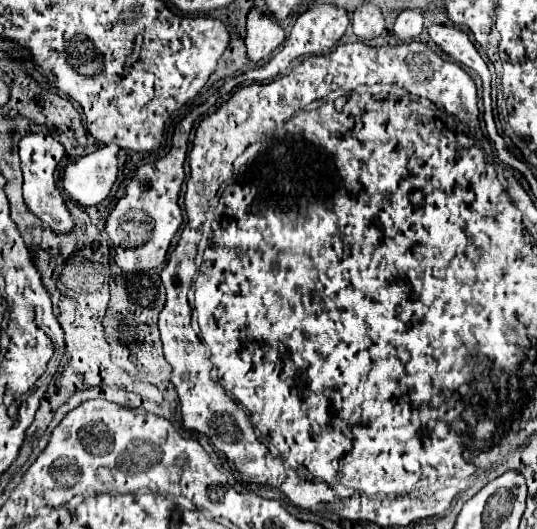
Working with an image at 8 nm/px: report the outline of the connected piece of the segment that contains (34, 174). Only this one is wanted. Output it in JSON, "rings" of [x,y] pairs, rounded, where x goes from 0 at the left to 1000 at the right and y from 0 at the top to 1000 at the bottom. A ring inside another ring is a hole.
{"rings":[[[48,253],[37,265],[37,318],[45,329],[45,382],[82,423],[93,427],[101,442],[130,442],[138,431],[138,416],[130,408],[130,397],[104,352],[104,314],[123,295],[119,276],[97,261],[93,253]]]}

